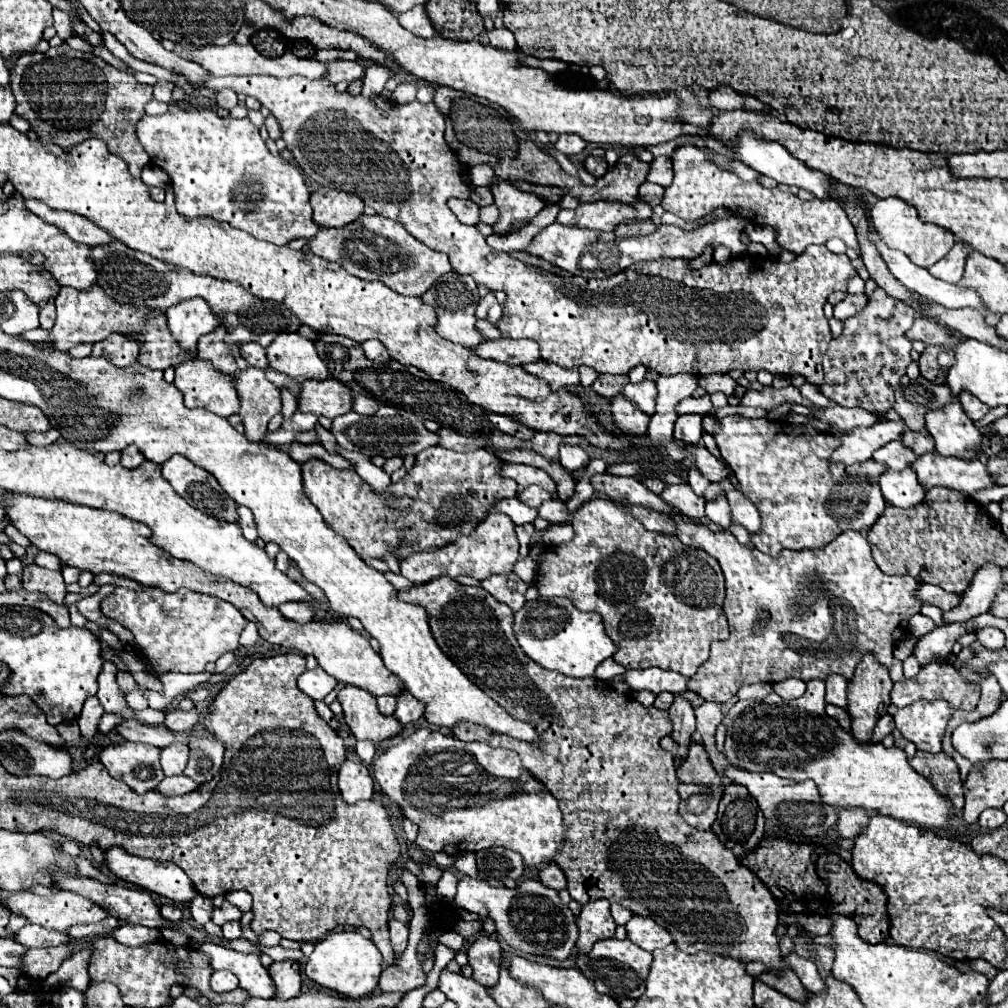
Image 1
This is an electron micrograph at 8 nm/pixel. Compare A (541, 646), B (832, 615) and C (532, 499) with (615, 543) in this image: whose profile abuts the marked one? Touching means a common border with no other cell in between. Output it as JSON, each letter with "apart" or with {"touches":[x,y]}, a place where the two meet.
{"A":{"touches":[588,611]},"B":{"touches":[723,600]},"C":"apart"}

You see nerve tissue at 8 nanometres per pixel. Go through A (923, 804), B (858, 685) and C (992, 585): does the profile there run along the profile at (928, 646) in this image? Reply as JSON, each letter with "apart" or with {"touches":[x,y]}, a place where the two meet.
{"A":"apart","B":"apart","C":{"touches":[953,622]}}

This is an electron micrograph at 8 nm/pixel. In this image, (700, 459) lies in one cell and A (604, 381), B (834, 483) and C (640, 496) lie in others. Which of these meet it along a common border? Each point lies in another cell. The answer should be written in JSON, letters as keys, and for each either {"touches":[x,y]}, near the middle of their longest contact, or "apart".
{"A":"apart","B":{"touches":[728,465]},"C":"apart"}

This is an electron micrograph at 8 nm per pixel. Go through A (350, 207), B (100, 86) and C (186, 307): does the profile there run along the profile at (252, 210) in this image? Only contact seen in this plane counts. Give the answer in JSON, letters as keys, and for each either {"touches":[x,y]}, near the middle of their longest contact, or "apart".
{"A":{"touches":[312,213]},"B":{"touches":[140,142]},"C":"apart"}

